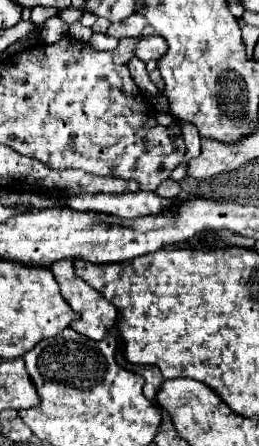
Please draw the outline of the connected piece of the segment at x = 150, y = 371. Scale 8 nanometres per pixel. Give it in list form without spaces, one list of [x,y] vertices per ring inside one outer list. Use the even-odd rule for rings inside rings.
[[[118,357],[118,363],[122,363],[124,367],[128,367],[130,371],[142,375],[142,377],[146,379],[146,385],[144,385],[144,395],[146,395],[146,399],[156,401],[156,395],[158,395],[158,391],[160,391],[160,385],[164,383],[162,373],[160,373],[156,367],[152,367],[152,365],[132,365],[132,363],[126,363],[126,361],[120,359],[120,357]]]

